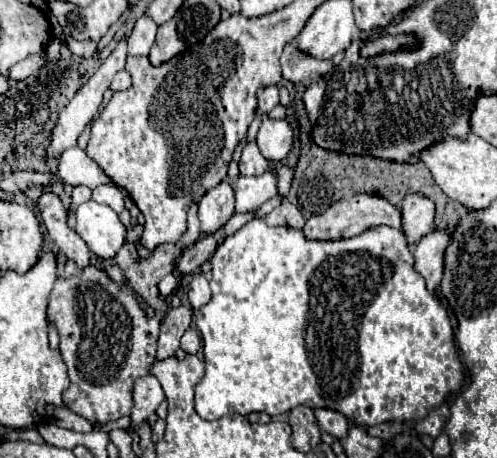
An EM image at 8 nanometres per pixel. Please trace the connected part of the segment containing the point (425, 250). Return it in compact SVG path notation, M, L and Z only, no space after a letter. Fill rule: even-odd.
M446 226L442 230L432 230L412 248L416 258L416 270L424 276L430 292L434 292L442 280L444 252L446 246L452 242L452 232L454 232L452 226Z

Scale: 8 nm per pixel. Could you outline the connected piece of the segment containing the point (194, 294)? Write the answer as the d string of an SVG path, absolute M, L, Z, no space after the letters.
M202 272L194 274L194 278L190 282L190 290L188 290L188 300L194 310L198 310L200 306L210 302L210 286L208 286L208 280L204 278Z

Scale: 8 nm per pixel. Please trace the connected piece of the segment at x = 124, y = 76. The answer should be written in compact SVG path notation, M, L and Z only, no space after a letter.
M120 70L120 72L114 76L110 88L112 88L112 90L126 90L130 84L132 84L132 82L130 82L130 74L128 74L126 70Z

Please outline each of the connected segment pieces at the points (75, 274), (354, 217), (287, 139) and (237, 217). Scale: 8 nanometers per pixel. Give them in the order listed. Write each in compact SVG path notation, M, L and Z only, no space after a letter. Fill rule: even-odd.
M192 204L187 212L187 228L176 244L156 246L148 258L140 258L136 244L142 236L142 226L128 228L128 236L118 254L108 264L120 266L126 276L124 286L114 284L106 270L98 266L76 266L66 262L48 296L48 322L52 322L60 334L60 354L68 368L70 386L64 390L62 400L68 410L86 418L90 424L106 424L130 414L134 400L134 382L150 374L150 366L156 358L156 342L160 334L160 322L168 312L168 302L158 292L158 282L176 268L176 258L184 248L190 248L200 236L200 224L196 216L198 206ZM138 298L154 310L150 316L138 302Z
M356 194L350 198L342 198L330 204L330 208L322 214L314 214L312 218L306 220L304 226L304 236L308 240L340 240L340 238L352 238L364 232L364 228L372 228L376 224L386 224L392 228L402 228L402 214L400 208L388 202L382 196L372 196L372 194Z
M264 118L256 136L258 148L266 160L284 160L294 144L294 130L286 120Z
M244 212L244 214L234 214L218 232L214 232L212 236L216 238L216 242L220 244L224 238L232 236L236 230L240 230L244 224L248 224L254 218L254 212Z

